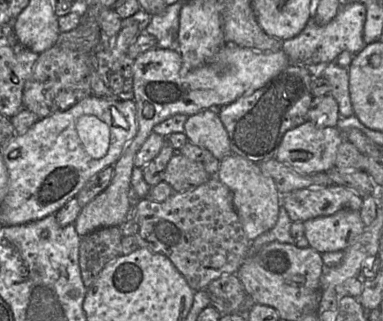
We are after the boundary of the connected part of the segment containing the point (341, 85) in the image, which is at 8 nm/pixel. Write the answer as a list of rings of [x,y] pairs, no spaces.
[[[336,61],[317,66],[307,66],[314,75],[322,75],[328,81],[330,94],[335,98],[339,106],[341,117],[354,115],[349,93],[349,73],[347,68],[340,67]]]

